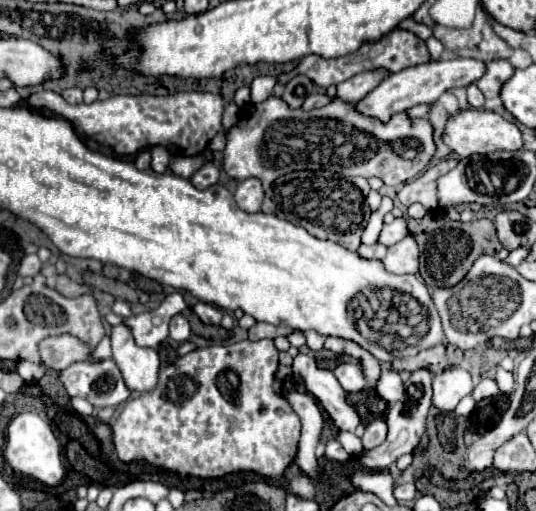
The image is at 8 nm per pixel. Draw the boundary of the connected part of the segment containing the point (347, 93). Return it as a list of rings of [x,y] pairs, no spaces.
[[[382,69],[358,73],[356,77],[350,77],[348,81],[342,81],[342,83],[338,85],[338,99],[342,99],[342,101],[360,101],[360,99],[364,99],[386,75],[388,75],[388,71],[382,71]]]

